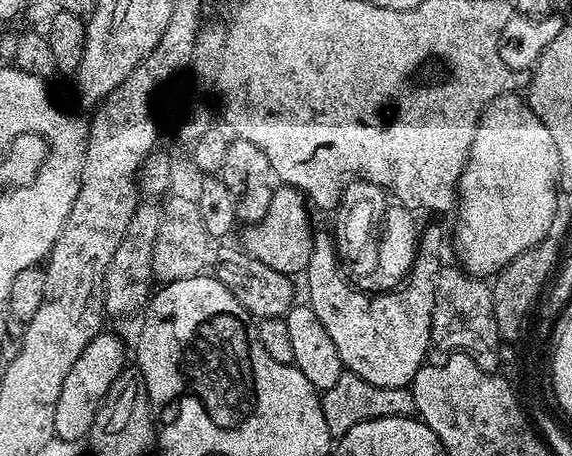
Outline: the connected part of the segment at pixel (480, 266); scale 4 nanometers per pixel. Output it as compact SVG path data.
M505 92L480 109L481 117L473 128L469 148L467 144L467 155L455 189L457 221L453 224L453 248L457 251L456 263L470 276L478 278L492 277L519 258L519 254L539 244L538 236L545 232L552 215L551 155L543 142L544 137L534 128L537 120L528 103L513 95L517 94Z

